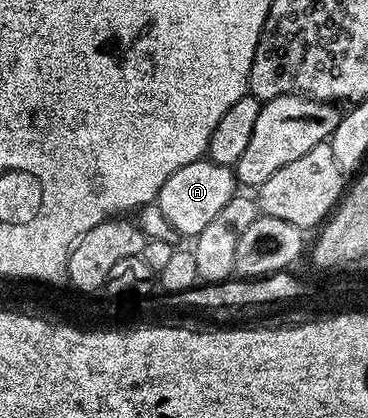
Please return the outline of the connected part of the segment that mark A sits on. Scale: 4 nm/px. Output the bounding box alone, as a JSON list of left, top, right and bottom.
[157,157,237,237]

